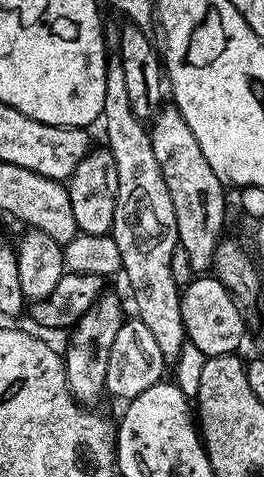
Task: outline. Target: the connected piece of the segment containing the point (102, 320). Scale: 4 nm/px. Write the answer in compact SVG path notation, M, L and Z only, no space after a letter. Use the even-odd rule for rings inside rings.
M104 292L80 321L72 327L69 335L70 347L64 350L66 364L66 386L79 406L97 407L97 402L106 394L108 356L112 356L112 344L116 344L116 332L120 332L124 321L122 302L116 295Z

